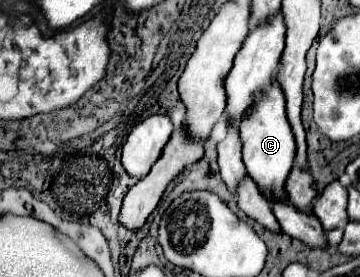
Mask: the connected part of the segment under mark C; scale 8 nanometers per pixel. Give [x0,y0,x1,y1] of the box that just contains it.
[239,80,295,198]

